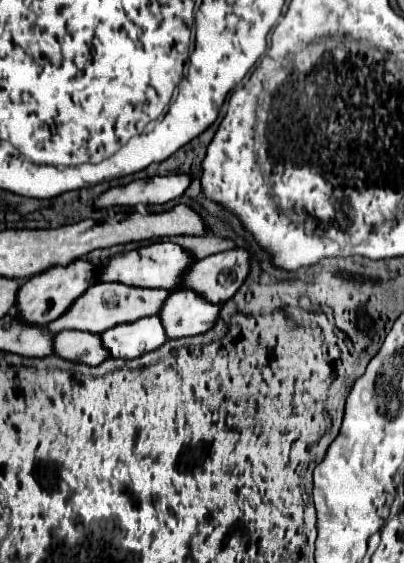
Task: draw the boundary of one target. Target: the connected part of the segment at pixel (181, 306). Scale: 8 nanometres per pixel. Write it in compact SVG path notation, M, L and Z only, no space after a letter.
M181 288L177 292L171 292L169 304L165 304L165 312L159 312L159 316L165 316L165 324L169 324L173 338L183 338L211 330L221 308L223 302L213 304L195 290Z

